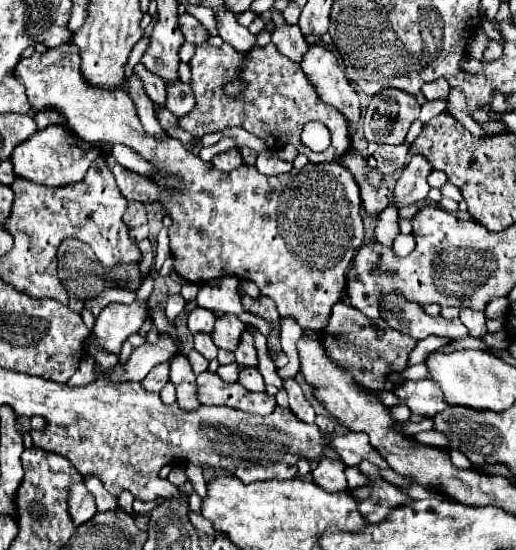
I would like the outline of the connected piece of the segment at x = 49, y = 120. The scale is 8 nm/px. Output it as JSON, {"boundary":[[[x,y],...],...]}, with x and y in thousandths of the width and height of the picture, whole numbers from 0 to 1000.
{"boundary":[[[89,198],[81,205],[70,205],[66,220],[74,224],[74,235],[89,235],[93,227],[120,227],[128,216],[120,213],[120,205],[105,205],[101,198]]]}

